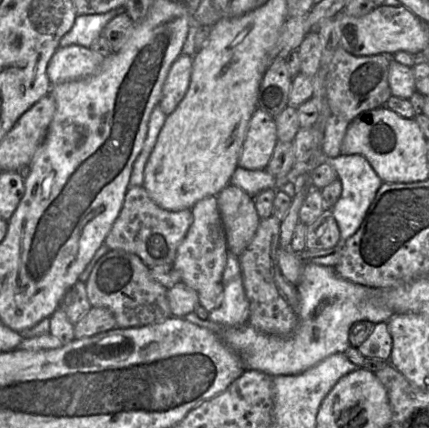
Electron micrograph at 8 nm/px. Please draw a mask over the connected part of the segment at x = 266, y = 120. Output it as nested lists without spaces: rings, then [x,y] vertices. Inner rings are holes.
[[[261,108],[256,109],[248,125],[238,166],[249,170],[267,169],[277,142],[275,118]]]

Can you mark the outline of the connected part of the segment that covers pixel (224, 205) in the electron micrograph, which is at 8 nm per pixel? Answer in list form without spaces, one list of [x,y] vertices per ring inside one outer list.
[[[231,184],[216,197],[228,249],[236,256],[240,256],[253,240],[261,221],[254,197]]]

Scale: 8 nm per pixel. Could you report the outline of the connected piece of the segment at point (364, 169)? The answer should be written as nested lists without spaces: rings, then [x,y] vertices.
[[[321,153],[319,163],[331,165],[337,171],[338,179],[341,181],[341,196],[335,205],[329,209],[331,209],[338,223],[341,233],[341,242],[346,241],[348,238],[353,236],[361,226],[367,211],[383,181],[377,175],[368,160],[359,154],[341,154],[335,158],[331,158],[324,153]]]

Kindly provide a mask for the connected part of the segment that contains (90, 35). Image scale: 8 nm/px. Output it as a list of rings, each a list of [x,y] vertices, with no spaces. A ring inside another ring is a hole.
[[[117,8],[100,14],[77,15],[72,28],[61,38],[59,46],[79,45],[91,47],[97,40],[107,25],[121,12],[126,12],[125,8]]]

